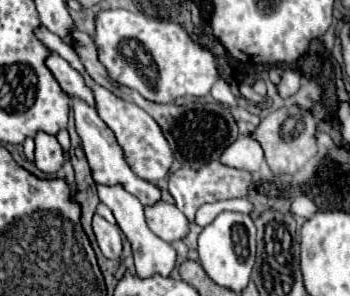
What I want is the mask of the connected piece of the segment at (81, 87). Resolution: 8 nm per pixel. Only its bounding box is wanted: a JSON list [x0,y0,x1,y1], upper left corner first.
[46,54,96,108]

